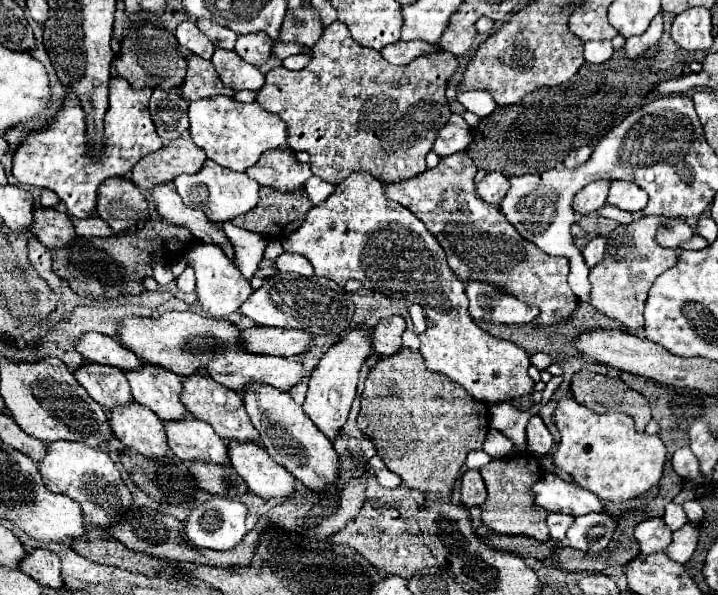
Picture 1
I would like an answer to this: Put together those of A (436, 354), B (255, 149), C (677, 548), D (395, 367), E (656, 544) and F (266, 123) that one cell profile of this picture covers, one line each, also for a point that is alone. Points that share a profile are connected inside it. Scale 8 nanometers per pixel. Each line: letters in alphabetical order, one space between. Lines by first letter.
A
B F
C
D
E

